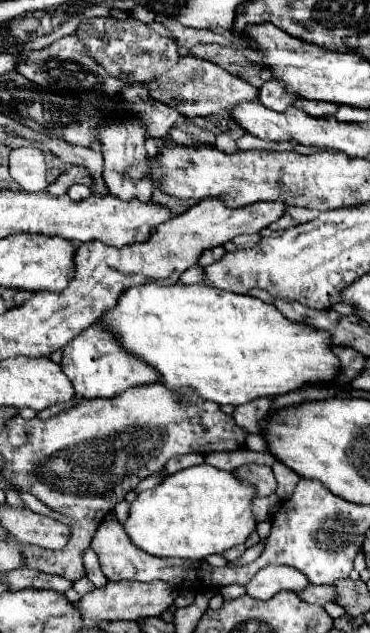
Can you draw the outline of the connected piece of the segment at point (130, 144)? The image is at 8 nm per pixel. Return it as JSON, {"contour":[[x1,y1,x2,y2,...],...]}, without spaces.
{"contour":[[130,117,130,119,124,119,124,121,114,121,114,123,100,127,100,137,102,137,100,143,102,143,102,155,104,155,104,183,106,183,108,191,112,195,118,195,120,199,138,197,142,201,148,201,150,195,152,195,152,179,150,177,142,177,142,179,124,177,126,169,148,159,146,149,144,149,146,131,144,131,142,123,136,117]]}

